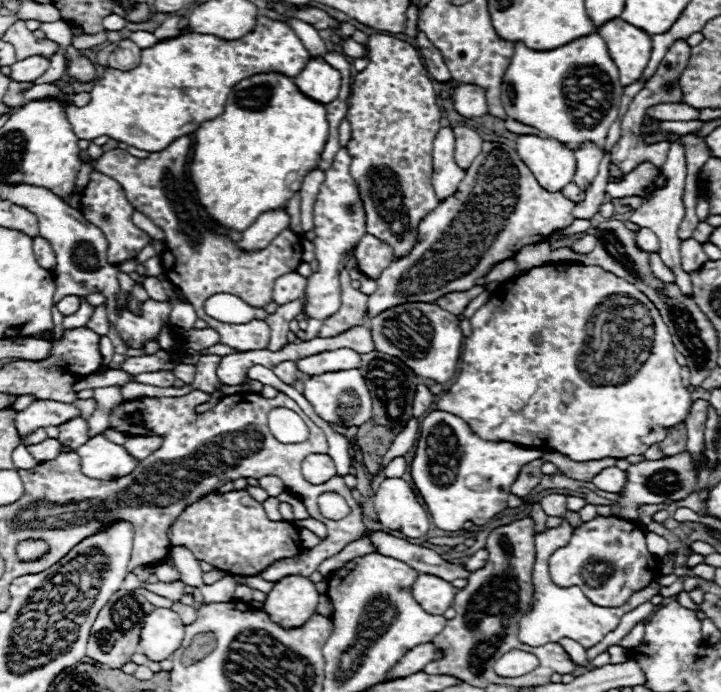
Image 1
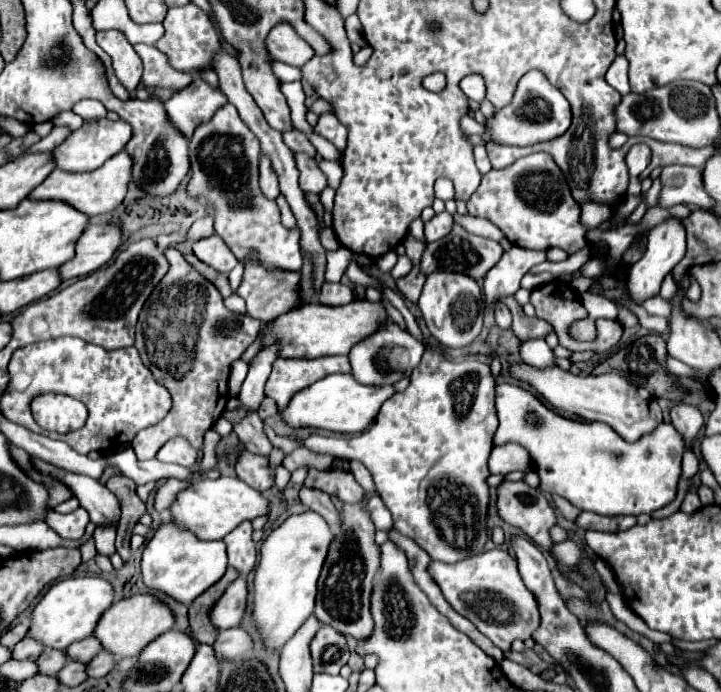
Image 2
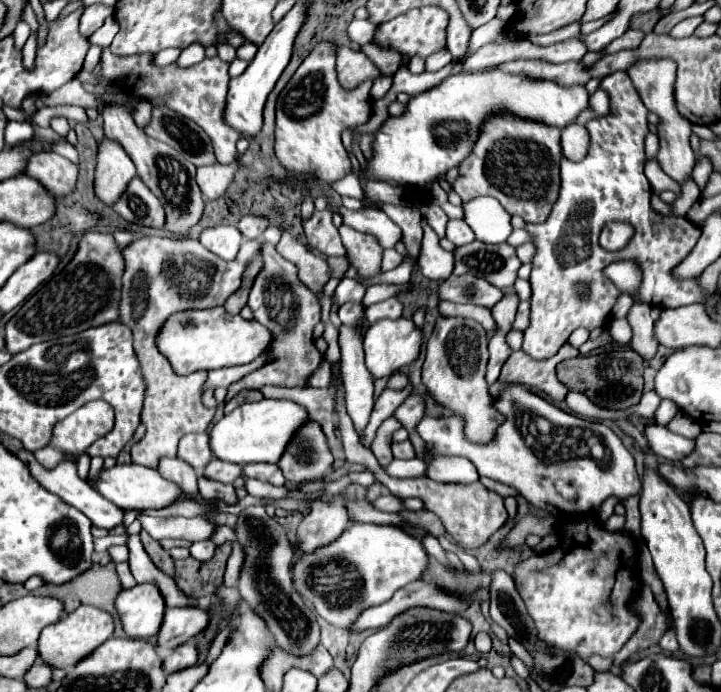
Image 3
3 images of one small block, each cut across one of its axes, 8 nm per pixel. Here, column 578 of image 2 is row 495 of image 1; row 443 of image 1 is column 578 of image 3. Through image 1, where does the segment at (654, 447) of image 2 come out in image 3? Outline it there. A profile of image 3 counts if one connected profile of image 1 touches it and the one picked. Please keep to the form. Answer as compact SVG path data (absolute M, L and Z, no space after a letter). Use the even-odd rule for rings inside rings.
M508 386L496 400L496 408L506 416L506 422L498 428L496 438L490 444L470 444L464 438L460 416L424 416L416 430L428 444L426 456L416 456L414 460L392 460L388 466L382 466L382 470L394 478L420 478L426 476L428 460L436 456L464 456L476 466L480 476L488 476L514 488L532 506L544 508L554 516L574 512L588 514L598 510L608 496L628 498L640 494L642 486L634 458L608 426L566 414L524 386ZM544 478L572 482L578 492L576 502L562 498L552 486L544 486Z

